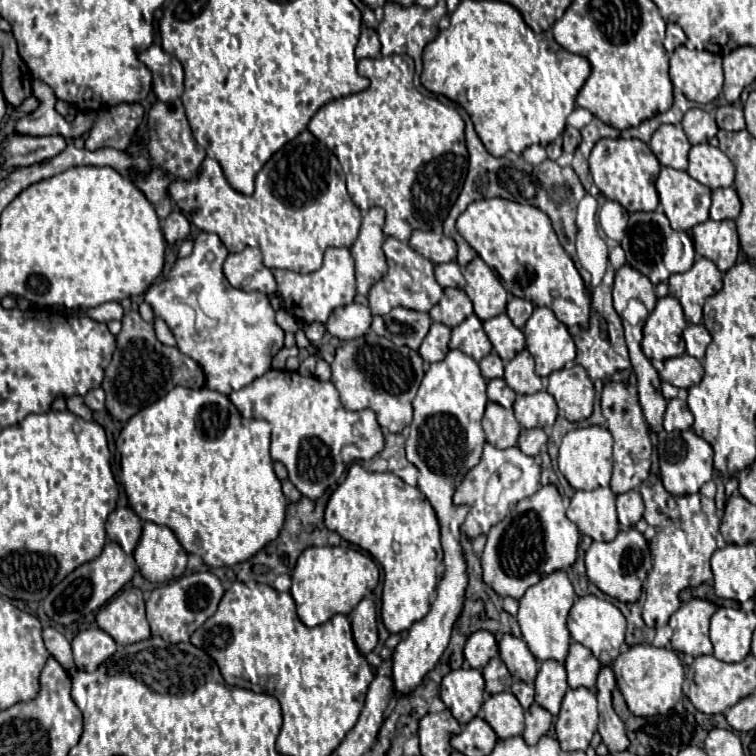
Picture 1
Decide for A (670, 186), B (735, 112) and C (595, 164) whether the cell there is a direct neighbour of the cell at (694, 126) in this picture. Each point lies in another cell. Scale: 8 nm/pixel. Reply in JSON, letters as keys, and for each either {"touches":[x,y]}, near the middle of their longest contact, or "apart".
{"A":"apart","B":{"touches":[715,121]},"C":"apart"}

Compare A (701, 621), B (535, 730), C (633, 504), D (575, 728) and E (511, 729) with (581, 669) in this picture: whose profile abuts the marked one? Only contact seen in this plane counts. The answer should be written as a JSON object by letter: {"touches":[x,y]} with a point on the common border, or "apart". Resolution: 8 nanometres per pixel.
{"A":"apart","B":"apart","C":"apart","D":{"touches":[582,686]},"E":"apart"}

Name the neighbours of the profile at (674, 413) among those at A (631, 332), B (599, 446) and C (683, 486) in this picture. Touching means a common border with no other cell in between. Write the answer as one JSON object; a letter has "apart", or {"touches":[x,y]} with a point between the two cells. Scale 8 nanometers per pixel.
{"A":{"touches":[663,414]},"B":"apart","C":{"touches":[679,431]}}

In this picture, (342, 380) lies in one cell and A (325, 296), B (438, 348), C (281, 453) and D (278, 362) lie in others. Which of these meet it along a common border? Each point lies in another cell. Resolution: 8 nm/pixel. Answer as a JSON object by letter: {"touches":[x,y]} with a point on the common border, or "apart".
{"A":"apart","B":{"touches":[421,357]},"C":{"touches":[356,410]},"D":"apart"}

